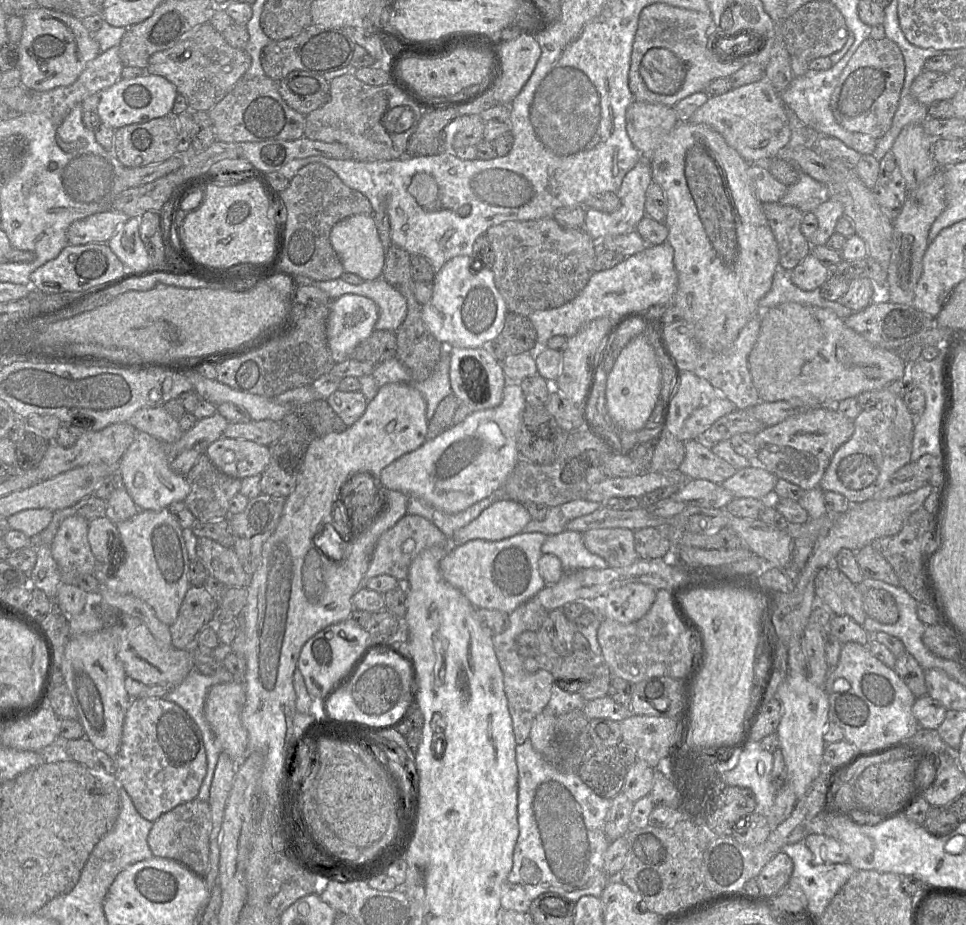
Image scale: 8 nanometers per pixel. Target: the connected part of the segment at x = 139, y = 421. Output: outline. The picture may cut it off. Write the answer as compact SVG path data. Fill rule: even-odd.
M163 406L142 408L136 411L128 423L137 431L145 432L165 444L173 444L183 435L179 421L173 418Z

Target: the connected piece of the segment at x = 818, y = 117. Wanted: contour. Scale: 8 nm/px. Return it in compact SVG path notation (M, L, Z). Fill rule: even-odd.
M866 25L865 31L858 31L857 38L854 38L854 43L851 48L845 56L829 70L808 70L804 75L793 78L789 86L780 93L786 107L793 110L805 126L813 129L815 132L820 134L820 136L829 136L839 139L846 146L860 153L861 156L873 154L876 147L876 139L863 133L854 133L842 128L833 116L830 108L830 99L833 90L837 85L838 79L847 66L849 60L862 42L870 37L871 28L871 26Z

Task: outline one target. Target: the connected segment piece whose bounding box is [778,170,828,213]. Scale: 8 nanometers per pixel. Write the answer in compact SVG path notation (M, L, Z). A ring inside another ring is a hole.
M799 170L798 180L788 186L786 193L778 203L797 207L806 213L808 211L813 212L821 202L827 199L825 185Z

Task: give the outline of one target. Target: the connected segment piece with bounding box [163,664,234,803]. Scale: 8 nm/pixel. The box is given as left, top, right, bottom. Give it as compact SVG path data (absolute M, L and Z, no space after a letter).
M220 664L214 675L203 675L194 668L183 682L175 686L163 699L180 706L197 724L207 757L207 771L199 789L198 799L209 802L210 788L221 752L216 737L204 715L204 703L210 688L217 684L232 682L234 676Z

